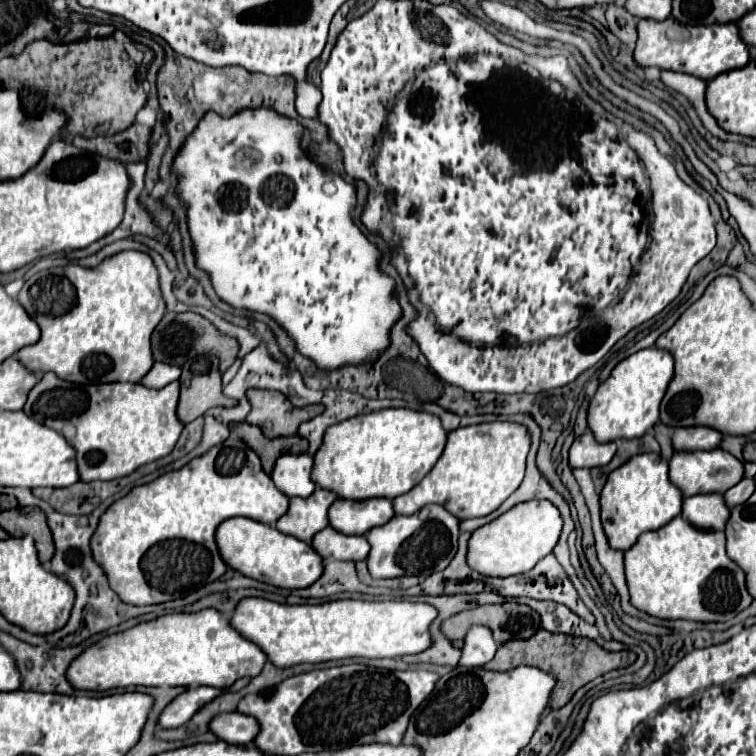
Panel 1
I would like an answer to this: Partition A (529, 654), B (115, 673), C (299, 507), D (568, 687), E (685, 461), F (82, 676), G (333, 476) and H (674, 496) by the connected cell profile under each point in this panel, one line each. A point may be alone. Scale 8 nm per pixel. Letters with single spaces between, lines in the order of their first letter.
A D
B F
C
E
G
H

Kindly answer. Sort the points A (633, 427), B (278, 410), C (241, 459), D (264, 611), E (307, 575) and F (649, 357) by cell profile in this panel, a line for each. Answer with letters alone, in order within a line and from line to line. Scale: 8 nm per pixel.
A F
B
C
D
E

